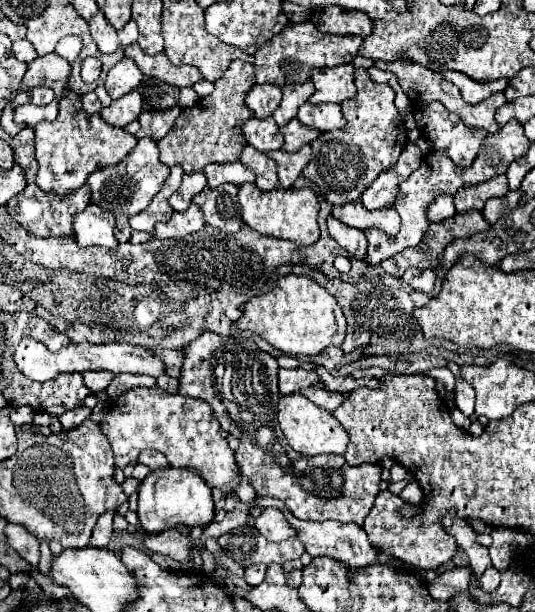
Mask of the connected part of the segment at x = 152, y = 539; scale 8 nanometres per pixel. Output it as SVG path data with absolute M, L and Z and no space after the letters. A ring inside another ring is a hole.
M165 530L165 534L145 534L143 532L141 540L145 548L151 552L161 552L165 556L171 556L177 562L189 562L191 542L177 530Z

